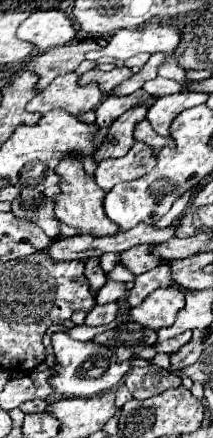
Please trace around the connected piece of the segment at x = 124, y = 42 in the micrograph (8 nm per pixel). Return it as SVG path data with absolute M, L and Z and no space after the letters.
M153 25L143 29L121 29L117 31L109 43L101 51L89 51L87 59L97 61L101 57L113 59L129 59L137 53L165 53L167 59L173 57L173 51L181 39L181 29L173 25Z

